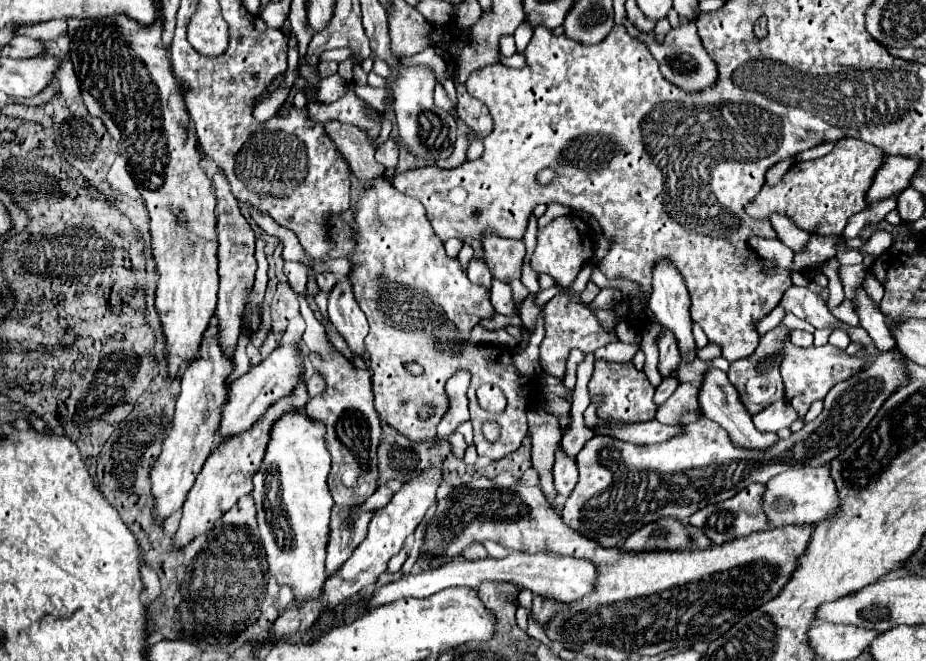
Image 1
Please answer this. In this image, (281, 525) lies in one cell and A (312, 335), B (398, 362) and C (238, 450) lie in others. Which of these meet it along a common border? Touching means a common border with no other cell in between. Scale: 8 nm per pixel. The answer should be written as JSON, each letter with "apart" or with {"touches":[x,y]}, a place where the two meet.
{"A":{"touches":[327,484]},"B":"apart","C":{"touches":[267,444]}}

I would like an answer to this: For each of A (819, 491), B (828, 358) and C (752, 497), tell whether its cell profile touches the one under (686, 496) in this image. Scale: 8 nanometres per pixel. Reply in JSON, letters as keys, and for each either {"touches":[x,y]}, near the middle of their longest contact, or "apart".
{"A":{"touches":[796,468]},"B":{"touches":[846,379]},"C":{"touches":[725,499]}}

